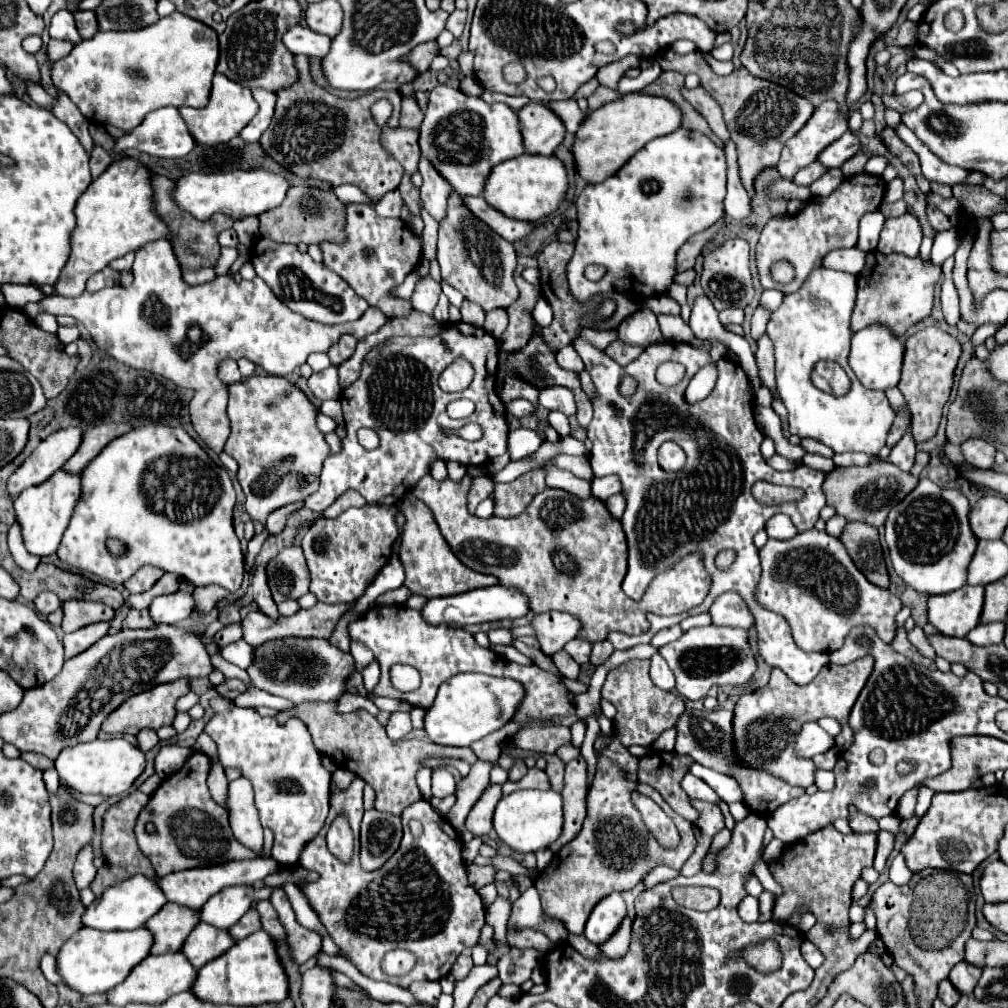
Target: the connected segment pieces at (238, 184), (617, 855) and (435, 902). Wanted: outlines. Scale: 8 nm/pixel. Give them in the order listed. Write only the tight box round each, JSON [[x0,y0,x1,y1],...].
[[171,170,289,220],[535,756,695,934],[299,778,485,990]]

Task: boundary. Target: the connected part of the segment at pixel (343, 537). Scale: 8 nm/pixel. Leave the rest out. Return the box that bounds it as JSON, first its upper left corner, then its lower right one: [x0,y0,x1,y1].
[301,504,399,604]

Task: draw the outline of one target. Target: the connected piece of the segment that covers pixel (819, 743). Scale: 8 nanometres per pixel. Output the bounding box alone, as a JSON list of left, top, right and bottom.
[795,722,835,758]

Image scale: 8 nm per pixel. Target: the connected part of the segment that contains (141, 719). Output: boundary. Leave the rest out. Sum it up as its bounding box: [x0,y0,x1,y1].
[101,680,189,734]

